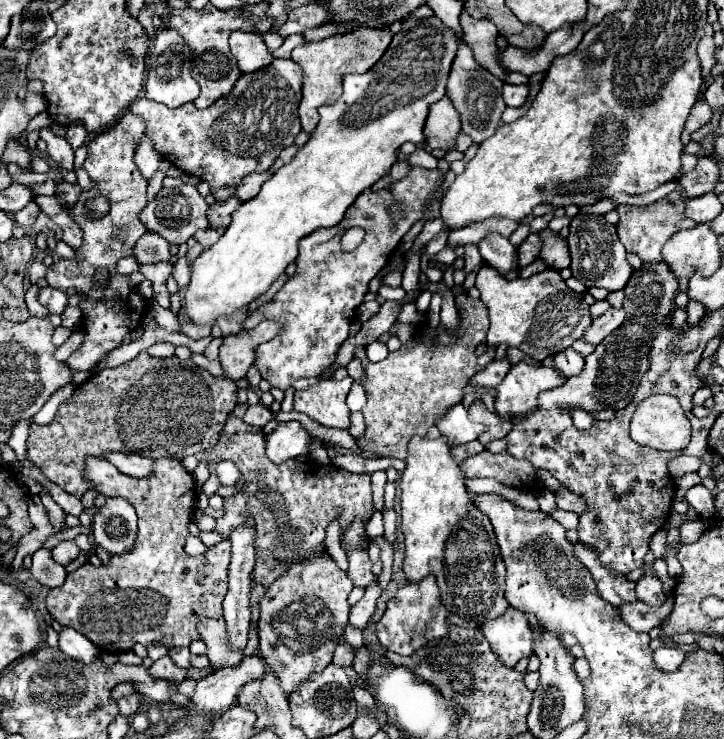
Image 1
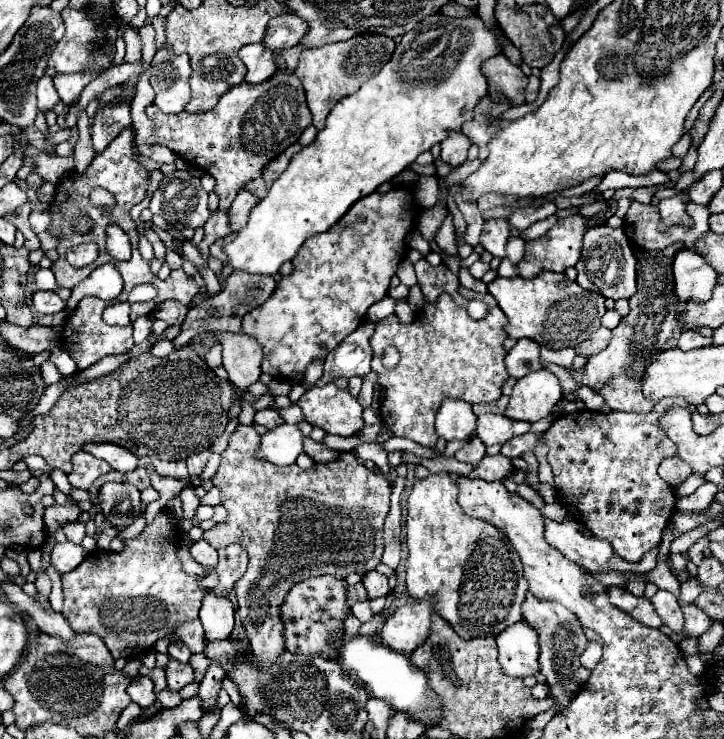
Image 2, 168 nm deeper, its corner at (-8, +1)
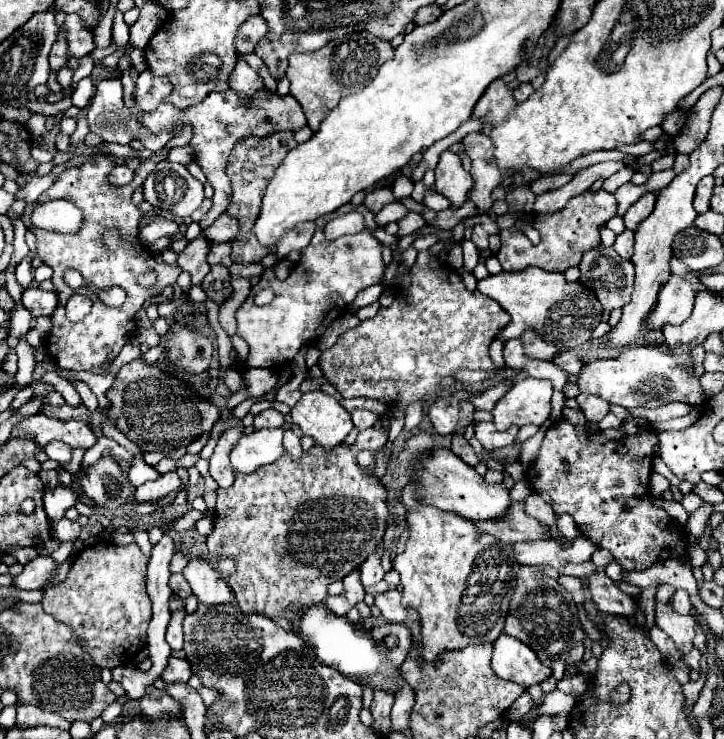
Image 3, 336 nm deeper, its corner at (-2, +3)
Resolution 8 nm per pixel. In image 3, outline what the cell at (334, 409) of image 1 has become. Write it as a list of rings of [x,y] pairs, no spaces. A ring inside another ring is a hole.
[[[322,391],[302,395],[290,417],[298,423],[302,433],[312,437],[314,445],[324,447],[326,453],[342,443],[354,427],[350,413],[334,397]]]

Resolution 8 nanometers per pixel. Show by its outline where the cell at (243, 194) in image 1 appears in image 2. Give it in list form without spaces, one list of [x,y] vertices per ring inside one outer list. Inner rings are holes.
[[[240,189],[240,191],[238,191],[238,195],[236,195],[236,199],[234,199],[234,203],[232,203],[230,211],[228,211],[232,231],[238,231],[238,229],[242,229],[242,227],[246,225],[248,213],[250,213],[250,209],[252,209],[256,203],[258,203],[256,195],[252,195],[252,193],[246,191],[246,189]]]

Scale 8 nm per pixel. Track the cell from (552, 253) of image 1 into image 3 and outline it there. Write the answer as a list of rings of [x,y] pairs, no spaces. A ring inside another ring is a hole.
[[[600,189],[600,191],[586,191],[578,197],[572,197],[564,209],[554,211],[550,215],[536,215],[532,219],[534,229],[542,235],[542,241],[538,245],[532,245],[530,239],[518,229],[502,229],[500,239],[502,247],[498,251],[498,261],[504,271],[522,271],[528,265],[536,265],[546,271],[564,273],[570,267],[578,267],[582,261],[582,253],[594,249],[594,245],[600,245],[600,231],[598,227],[602,223],[608,223],[616,215],[616,199],[612,193]]]

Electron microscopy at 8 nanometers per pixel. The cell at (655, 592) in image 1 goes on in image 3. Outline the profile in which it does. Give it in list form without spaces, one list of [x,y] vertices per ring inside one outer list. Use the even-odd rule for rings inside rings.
[[[656,603],[656,625],[670,635],[682,655],[690,653],[696,629],[696,621],[690,615],[676,613],[670,603]]]

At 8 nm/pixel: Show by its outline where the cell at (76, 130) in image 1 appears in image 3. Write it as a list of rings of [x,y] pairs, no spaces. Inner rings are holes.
[[[84,77],[84,79],[76,85],[76,89],[74,89],[74,93],[72,93],[72,105],[84,109],[84,107],[88,107],[92,95],[94,95],[94,85],[92,85],[90,77]]]

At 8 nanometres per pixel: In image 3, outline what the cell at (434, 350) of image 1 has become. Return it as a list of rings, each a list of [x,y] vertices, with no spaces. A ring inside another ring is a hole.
[[[430,249],[420,251],[414,267],[410,269],[410,283],[396,291],[396,299],[390,307],[382,307],[372,319],[358,323],[354,329],[348,329],[332,349],[322,351],[318,365],[328,379],[336,387],[342,397],[372,397],[384,401],[388,405],[396,403],[408,407],[420,399],[434,399],[444,389],[440,381],[444,377],[454,377],[454,369],[492,369],[492,359],[488,355],[488,345],[496,337],[496,333],[510,321],[510,315],[490,297],[468,291],[462,283],[462,275],[442,263]]]

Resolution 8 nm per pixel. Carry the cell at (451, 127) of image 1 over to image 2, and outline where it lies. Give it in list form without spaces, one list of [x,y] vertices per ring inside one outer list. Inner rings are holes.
[[[448,131],[448,137],[440,143],[442,147],[442,153],[440,153],[440,159],[450,163],[452,167],[458,167],[466,161],[466,153],[468,153],[468,147],[470,147],[470,139],[462,133],[462,131]]]

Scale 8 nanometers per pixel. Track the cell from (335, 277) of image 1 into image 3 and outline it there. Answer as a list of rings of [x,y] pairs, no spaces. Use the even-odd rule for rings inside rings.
[[[344,205],[342,209],[336,209],[330,217],[320,217],[316,221],[316,233],[306,249],[302,249],[302,259],[300,263],[292,269],[288,279],[280,281],[276,279],[272,269],[266,269],[264,275],[260,277],[260,283],[256,283],[248,295],[248,299],[240,305],[236,311],[238,319],[238,335],[250,345],[250,355],[248,355],[248,367],[282,367],[292,363],[294,355],[300,351],[300,347],[308,341],[318,339],[326,325],[334,319],[336,309],[348,307],[354,297],[370,287],[382,281],[384,273],[384,261],[382,261],[382,245],[374,237],[374,231],[378,229],[374,221],[374,213],[368,211],[364,205]],[[358,211],[364,217],[366,229],[356,233],[356,235],[346,235],[338,237],[334,241],[324,239],[324,225],[344,213]],[[260,289],[272,289],[274,291],[274,301],[270,305],[258,307],[254,303],[254,295]]]

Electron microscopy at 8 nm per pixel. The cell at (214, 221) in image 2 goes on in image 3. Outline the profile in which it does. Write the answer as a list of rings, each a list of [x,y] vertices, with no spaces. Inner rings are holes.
[[[200,235],[194,241],[190,241],[188,247],[178,257],[178,267],[190,273],[192,285],[200,285],[204,275],[210,271],[210,265],[206,261],[208,249],[210,249],[210,243]]]

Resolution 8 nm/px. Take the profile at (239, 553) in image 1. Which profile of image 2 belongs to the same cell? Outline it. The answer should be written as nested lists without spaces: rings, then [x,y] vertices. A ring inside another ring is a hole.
[[[210,663],[208,665],[206,675],[200,681],[200,697],[204,699],[204,707],[206,709],[214,707],[216,697],[218,697],[218,689],[220,689],[224,677],[226,677],[226,671],[224,671],[222,665],[218,665],[218,663]]]

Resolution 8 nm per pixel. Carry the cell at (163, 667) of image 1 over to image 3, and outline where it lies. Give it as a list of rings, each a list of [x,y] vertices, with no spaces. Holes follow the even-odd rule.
[[[170,657],[164,673],[162,673],[162,681],[166,683],[172,683],[172,681],[182,681],[186,683],[188,679],[192,677],[192,669],[190,669],[190,663],[186,659],[176,659],[176,657]]]

